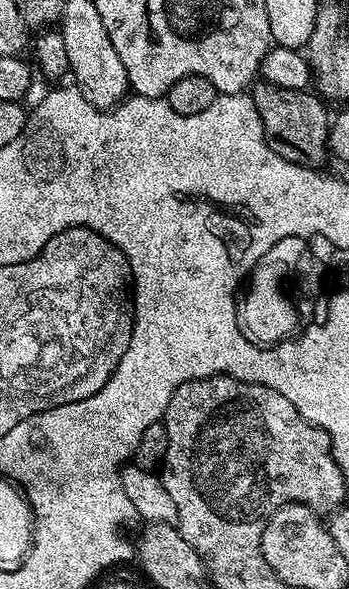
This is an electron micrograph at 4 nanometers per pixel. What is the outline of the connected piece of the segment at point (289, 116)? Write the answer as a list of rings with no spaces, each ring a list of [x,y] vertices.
[[[264,81],[252,84],[251,94],[255,109],[259,109],[259,121],[263,121],[265,139],[279,157],[291,161],[300,167],[326,166],[325,159],[329,154],[329,124],[331,111],[326,100],[312,90],[279,89],[279,85],[271,85]]]

